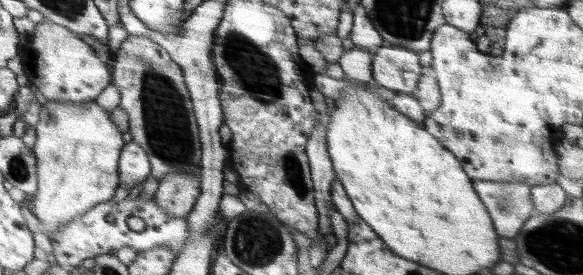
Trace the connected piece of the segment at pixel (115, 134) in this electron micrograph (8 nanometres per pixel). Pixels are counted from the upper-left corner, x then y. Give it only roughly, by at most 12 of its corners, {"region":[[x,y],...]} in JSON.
{"region":[[47,102],[25,198],[53,232],[112,199],[123,134],[96,102]]}

